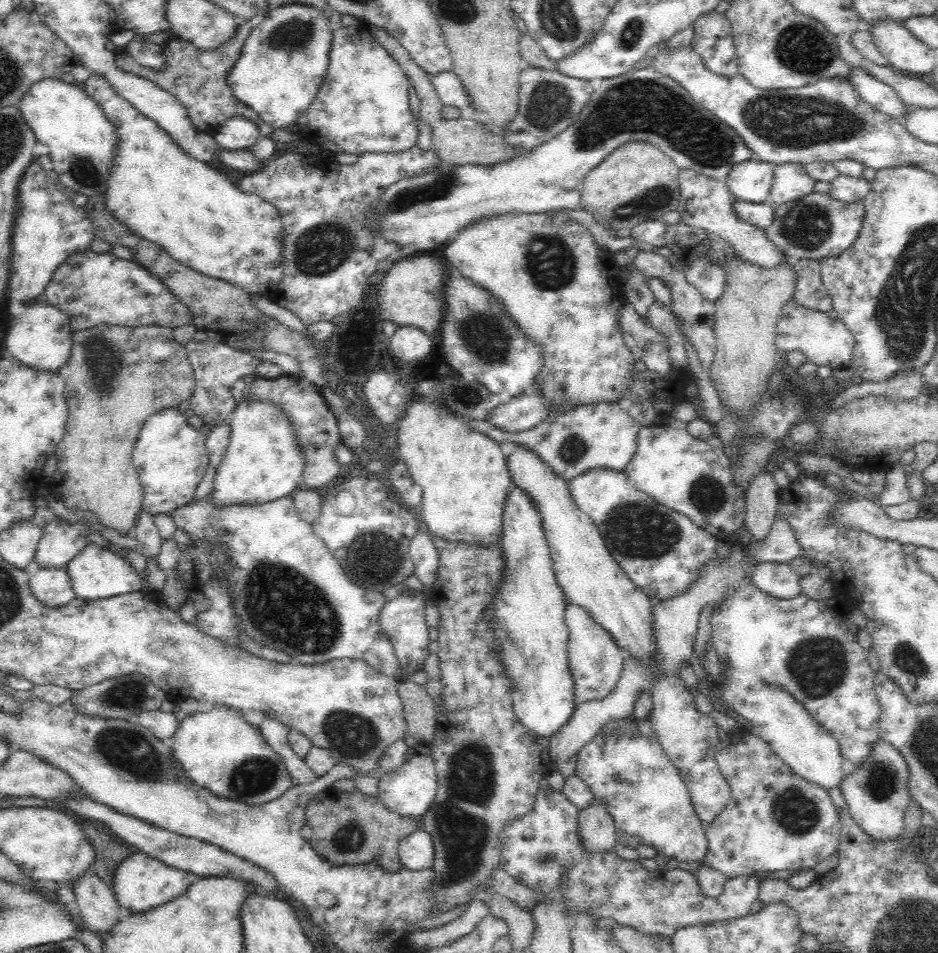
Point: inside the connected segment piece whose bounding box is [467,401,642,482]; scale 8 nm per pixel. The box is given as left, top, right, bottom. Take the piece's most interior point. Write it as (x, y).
(601, 435)

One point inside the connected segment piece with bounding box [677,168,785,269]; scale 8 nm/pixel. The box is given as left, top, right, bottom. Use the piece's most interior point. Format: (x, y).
(705, 203)

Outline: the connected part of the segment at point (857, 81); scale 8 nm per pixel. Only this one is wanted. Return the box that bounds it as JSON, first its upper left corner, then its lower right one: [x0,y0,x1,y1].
[848,68,907,121]

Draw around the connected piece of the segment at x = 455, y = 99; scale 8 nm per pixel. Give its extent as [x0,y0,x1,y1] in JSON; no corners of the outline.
[430,70,470,110]

